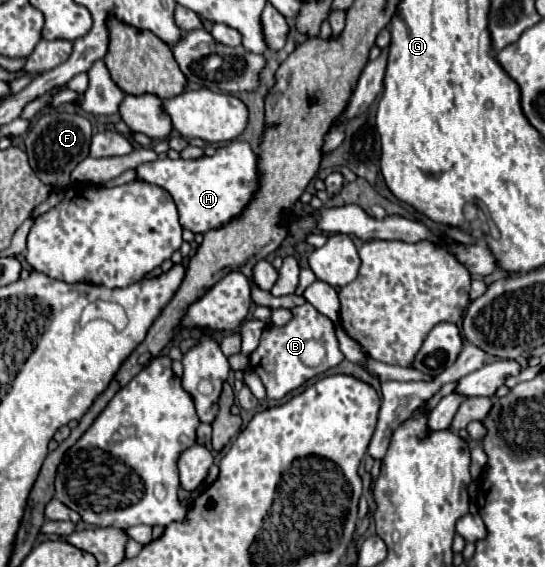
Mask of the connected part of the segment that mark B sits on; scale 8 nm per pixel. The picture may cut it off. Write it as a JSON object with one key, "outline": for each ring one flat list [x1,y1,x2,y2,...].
{"outline":[[309,303,295,307,291,313,293,313,293,319,287,325,283,325,283,327,269,325,263,331,259,347,249,357,251,369,261,377,263,385,267,387,269,399,285,397,289,391,297,389,307,379,321,375,323,371,327,371,343,361,343,353,339,349,335,327,325,315,321,315]]}

